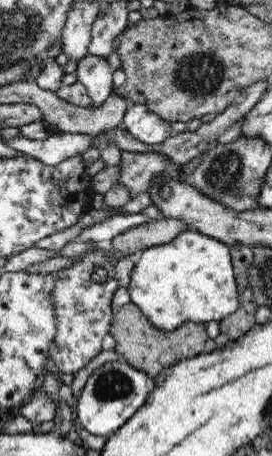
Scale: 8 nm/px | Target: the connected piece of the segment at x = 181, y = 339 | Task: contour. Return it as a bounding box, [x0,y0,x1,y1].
[109,303,208,380]

